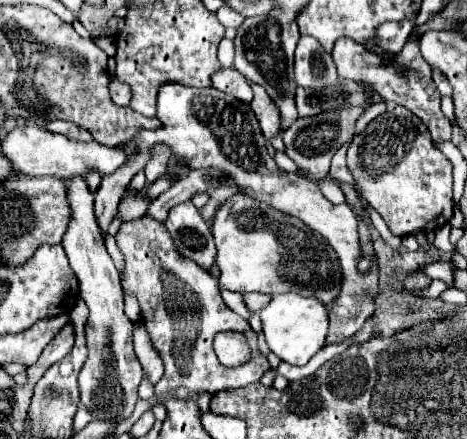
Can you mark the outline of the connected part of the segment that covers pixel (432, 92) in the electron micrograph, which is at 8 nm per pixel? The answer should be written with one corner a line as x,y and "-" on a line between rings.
339,38
333,46
333,62
339,62
339,78
341,80
353,80
353,82
365,82
379,92
379,96
391,104
401,104
409,108
417,118
423,120
427,126
433,144
439,142
451,142
451,122
441,112
441,96
437,86
431,80
431,68
425,64
421,52
417,52
417,38
409,40
405,48
393,58
381,58
379,54
371,54
361,44
353,42
351,38

